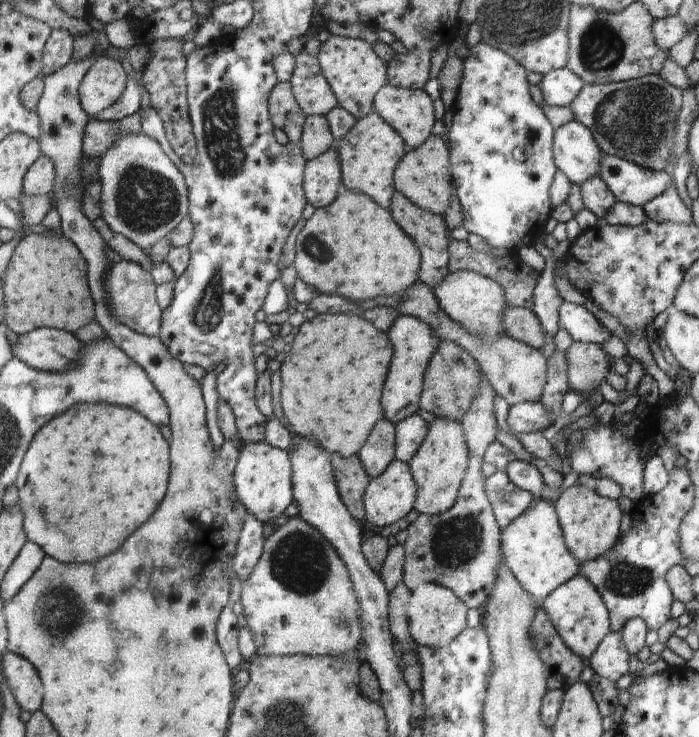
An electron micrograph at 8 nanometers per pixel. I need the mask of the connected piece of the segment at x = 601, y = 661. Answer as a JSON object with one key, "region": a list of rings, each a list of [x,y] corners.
{"region":[[[621,630],[610,632],[600,642],[598,648],[590,657],[589,665],[594,670],[594,674],[615,683],[620,676],[630,674],[630,654],[622,644],[620,632]]]}

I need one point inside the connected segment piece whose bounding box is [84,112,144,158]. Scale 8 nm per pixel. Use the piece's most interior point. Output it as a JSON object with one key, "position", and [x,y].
{"position":[101,135]}

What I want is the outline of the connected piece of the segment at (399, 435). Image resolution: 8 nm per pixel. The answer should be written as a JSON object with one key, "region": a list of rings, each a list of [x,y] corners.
{"region":[[[418,414],[408,416],[404,424],[395,424],[396,442],[395,458],[404,461],[406,464],[418,454],[428,435],[429,424]]]}

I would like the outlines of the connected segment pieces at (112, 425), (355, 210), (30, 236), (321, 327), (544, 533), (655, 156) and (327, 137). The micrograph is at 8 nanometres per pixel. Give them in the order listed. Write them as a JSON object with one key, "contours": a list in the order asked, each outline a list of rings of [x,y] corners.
{"contours":[[[[109,403],[76,405],[63,415],[57,416],[51,423],[48,423],[36,435],[34,443],[28,450],[26,458],[24,458],[23,468],[17,481],[22,510],[26,514],[25,528],[29,542],[39,544],[50,556],[64,563],[94,564],[98,560],[104,560],[107,556],[114,554],[116,550],[119,551],[128,538],[156,514],[156,510],[162,506],[169,492],[172,472],[172,449],[171,442],[166,440],[166,436],[162,434],[160,427],[155,421],[150,420],[150,418],[144,416],[144,413],[138,412],[135,408]]],[[[342,188],[328,206],[316,209],[304,223],[295,245],[293,264],[300,280],[310,288],[316,288],[317,293],[338,295],[354,302],[404,293],[419,275],[416,272],[419,272],[421,254],[418,254],[417,244],[394,222],[389,209],[362,192]]],[[[43,229],[28,232],[13,252],[6,270],[6,322],[20,337],[42,327],[78,332],[97,319],[89,280],[89,262],[78,245],[64,234],[46,236]]],[[[317,314],[306,320],[299,326],[291,349],[279,368],[282,379],[280,404],[293,433],[318,442],[329,453],[344,457],[358,455],[376,423],[384,418],[380,390],[386,382],[386,372],[390,372],[394,354],[394,345],[387,333],[361,315]]],[[[541,498],[535,500],[526,512],[523,512],[503,530],[504,564],[524,588],[542,604],[556,588],[567,583],[578,574],[576,558],[567,548],[562,525],[554,504],[548,504]]],[[[646,75],[638,79],[630,79],[620,82],[607,82],[606,84],[586,84],[583,90],[576,96],[576,100],[570,104],[570,110],[574,114],[574,120],[587,125],[594,133],[595,140],[604,154],[617,156],[622,160],[634,162],[642,168],[649,168],[654,172],[672,173],[676,164],[670,162],[674,158],[674,136],[676,136],[676,117],[682,108],[683,91],[675,85],[668,84],[659,75]]],[[[307,115],[303,127],[300,147],[306,160],[312,160],[320,154],[324,154],[335,145],[335,137],[332,136],[331,127],[327,117],[318,115]]]]}

